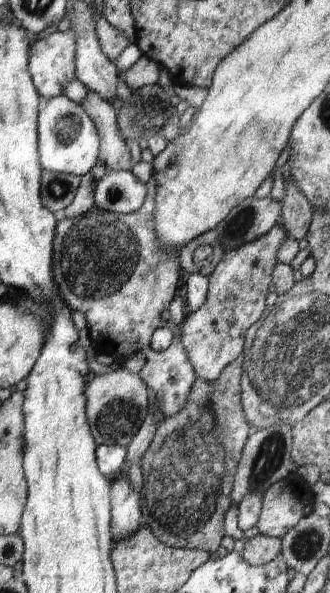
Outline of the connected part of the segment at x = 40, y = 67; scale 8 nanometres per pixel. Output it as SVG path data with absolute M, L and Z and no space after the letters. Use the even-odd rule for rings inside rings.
M74 28L59 32L53 30L44 37L39 37L34 44L30 46L28 68L32 82L42 97L43 101L61 95L64 92L64 86L70 80L76 79L75 66L75 34Z

